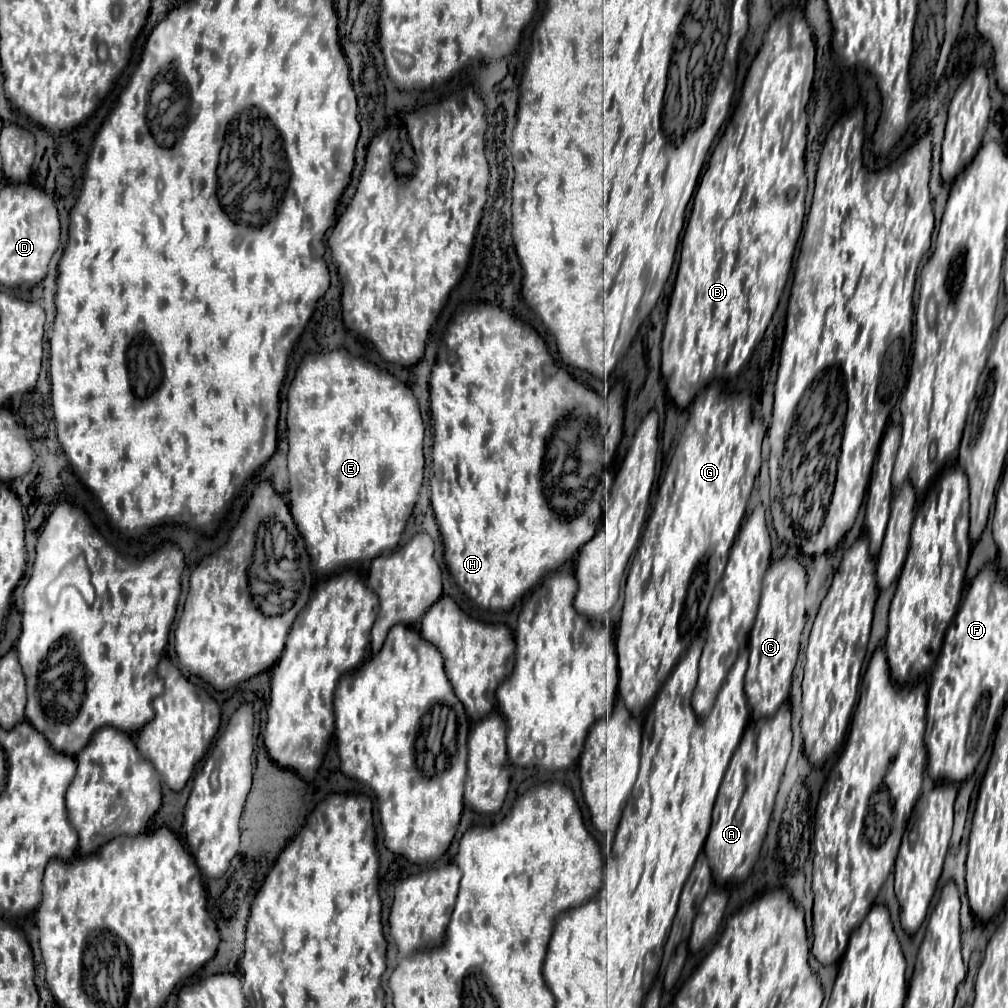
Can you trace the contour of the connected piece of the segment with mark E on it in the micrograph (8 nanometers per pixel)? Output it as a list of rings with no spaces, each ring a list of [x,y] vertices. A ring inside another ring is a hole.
[[[334,348],[334,350],[322,352],[322,354],[308,352],[302,358],[302,362],[298,364],[294,380],[288,390],[288,418],[286,418],[286,422],[288,422],[288,444],[290,444],[290,450],[288,450],[290,512],[292,512],[292,518],[298,526],[298,530],[302,532],[302,536],[306,540],[306,548],[310,552],[312,564],[318,570],[318,574],[332,576],[334,572],[344,570],[356,562],[362,562],[362,560],[368,560],[378,554],[386,554],[386,552],[394,550],[400,542],[404,526],[412,514],[416,500],[418,500],[420,486],[422,486],[422,472],[424,472],[424,424],[422,424],[418,400],[416,400],[412,388],[406,382],[398,380],[394,374],[380,370],[368,358],[352,356],[346,348]]]

